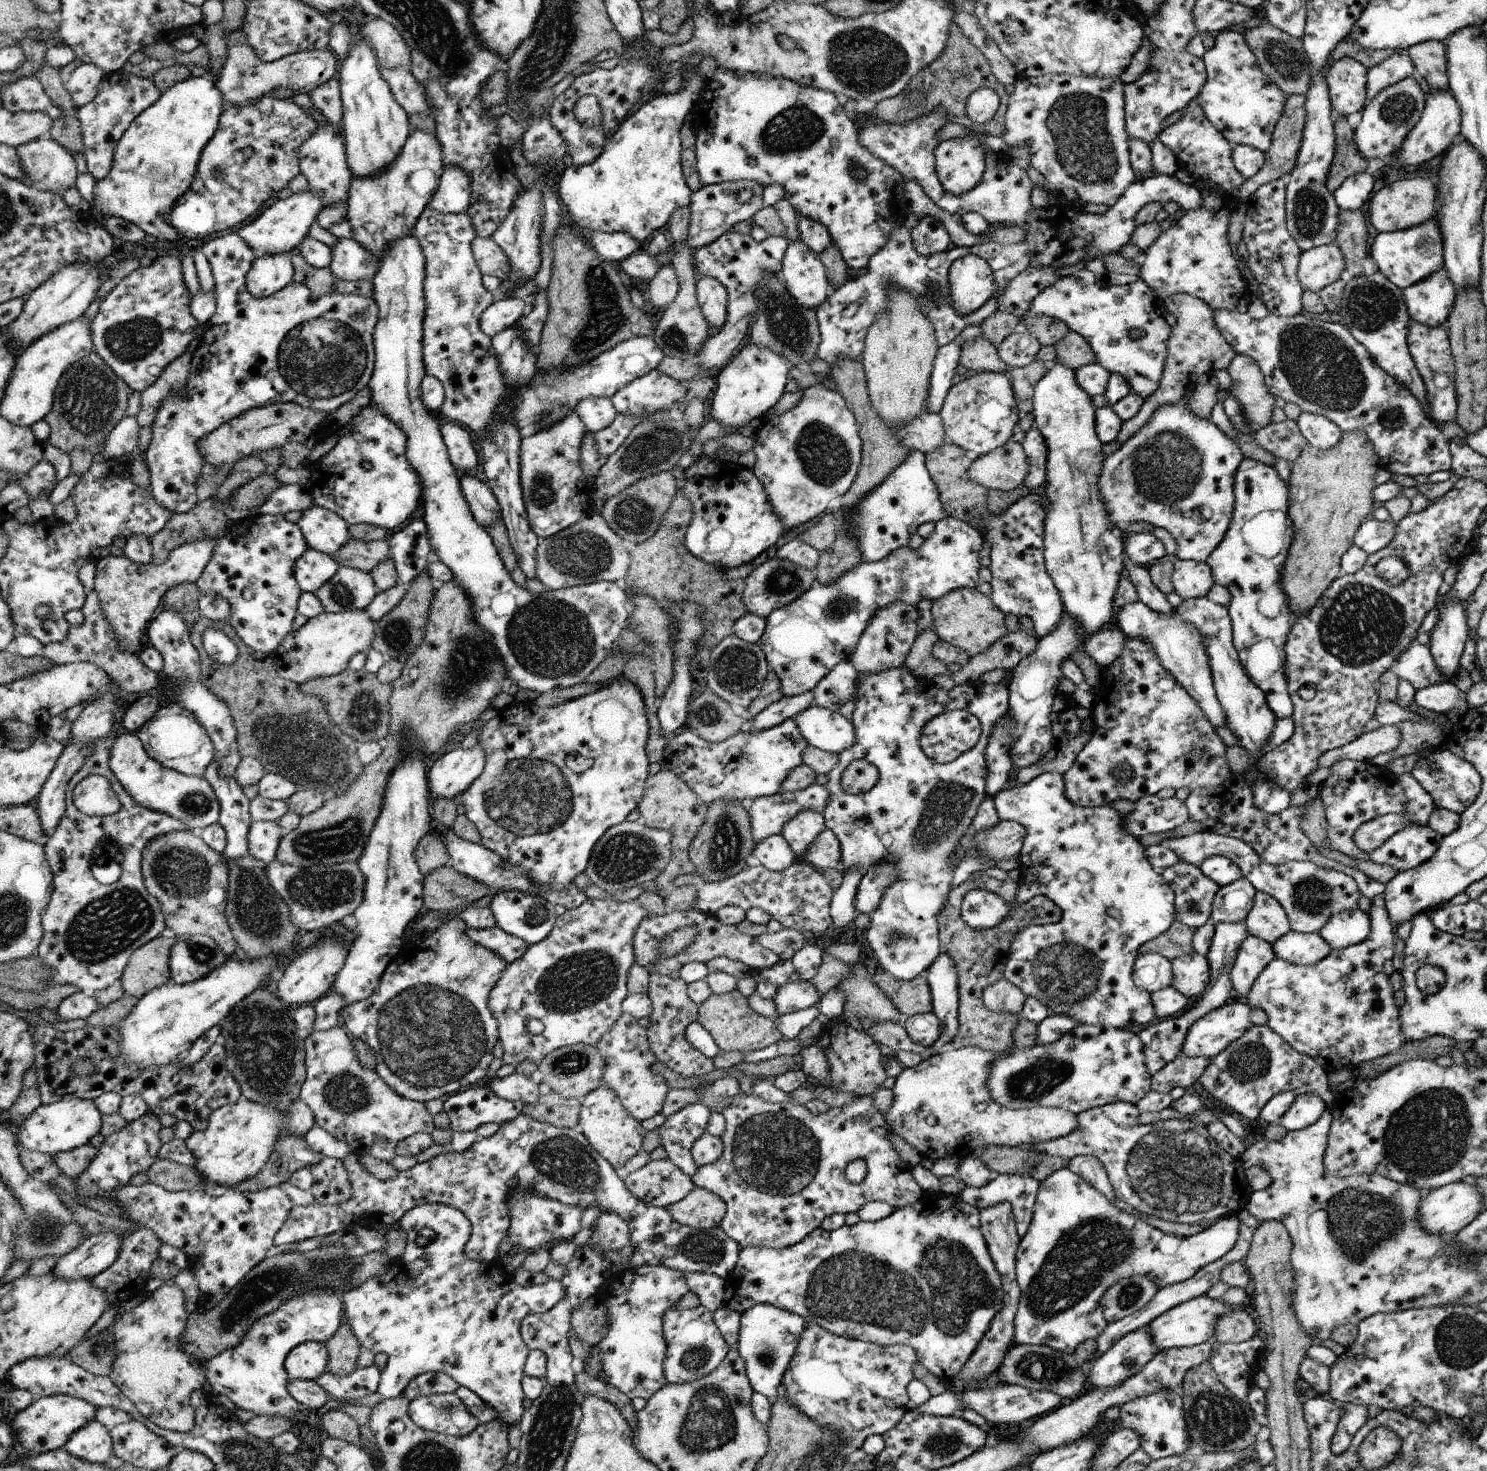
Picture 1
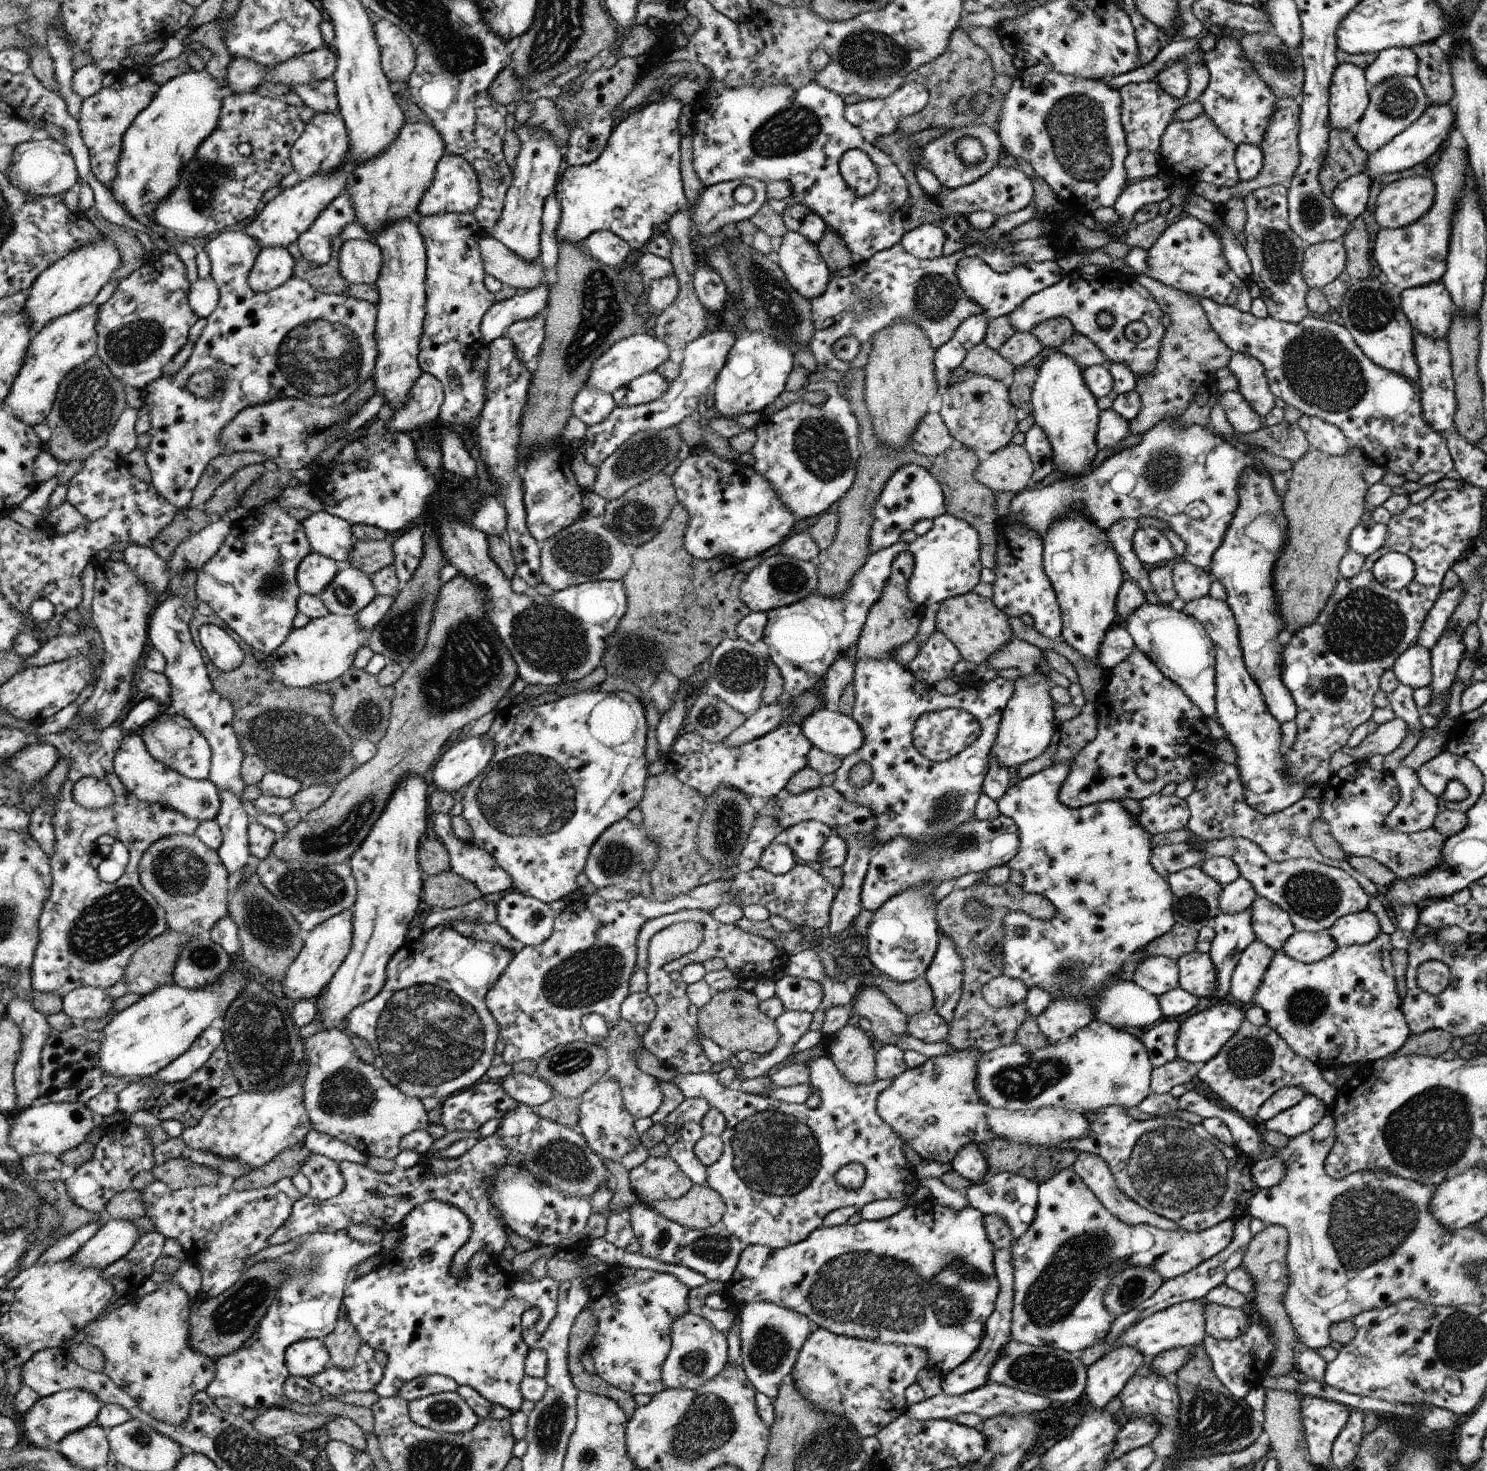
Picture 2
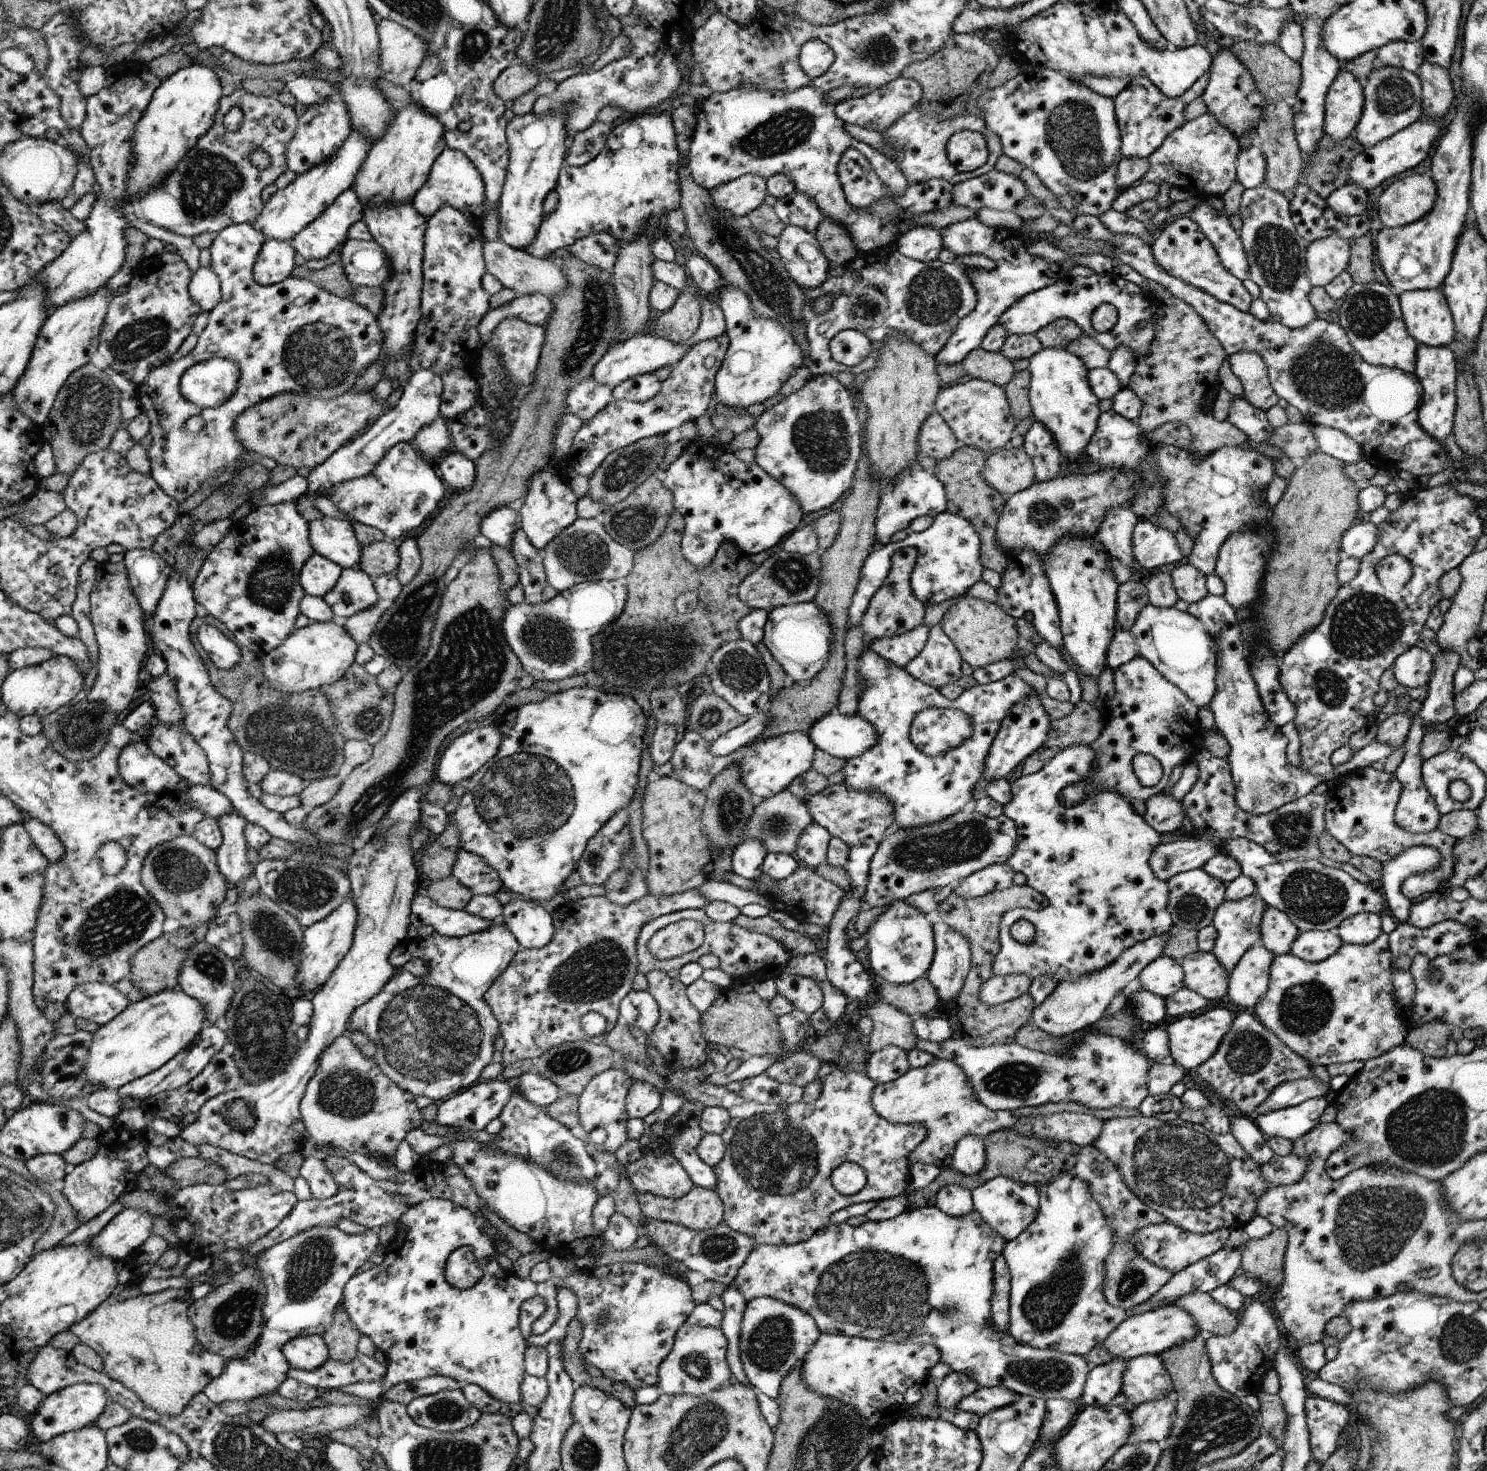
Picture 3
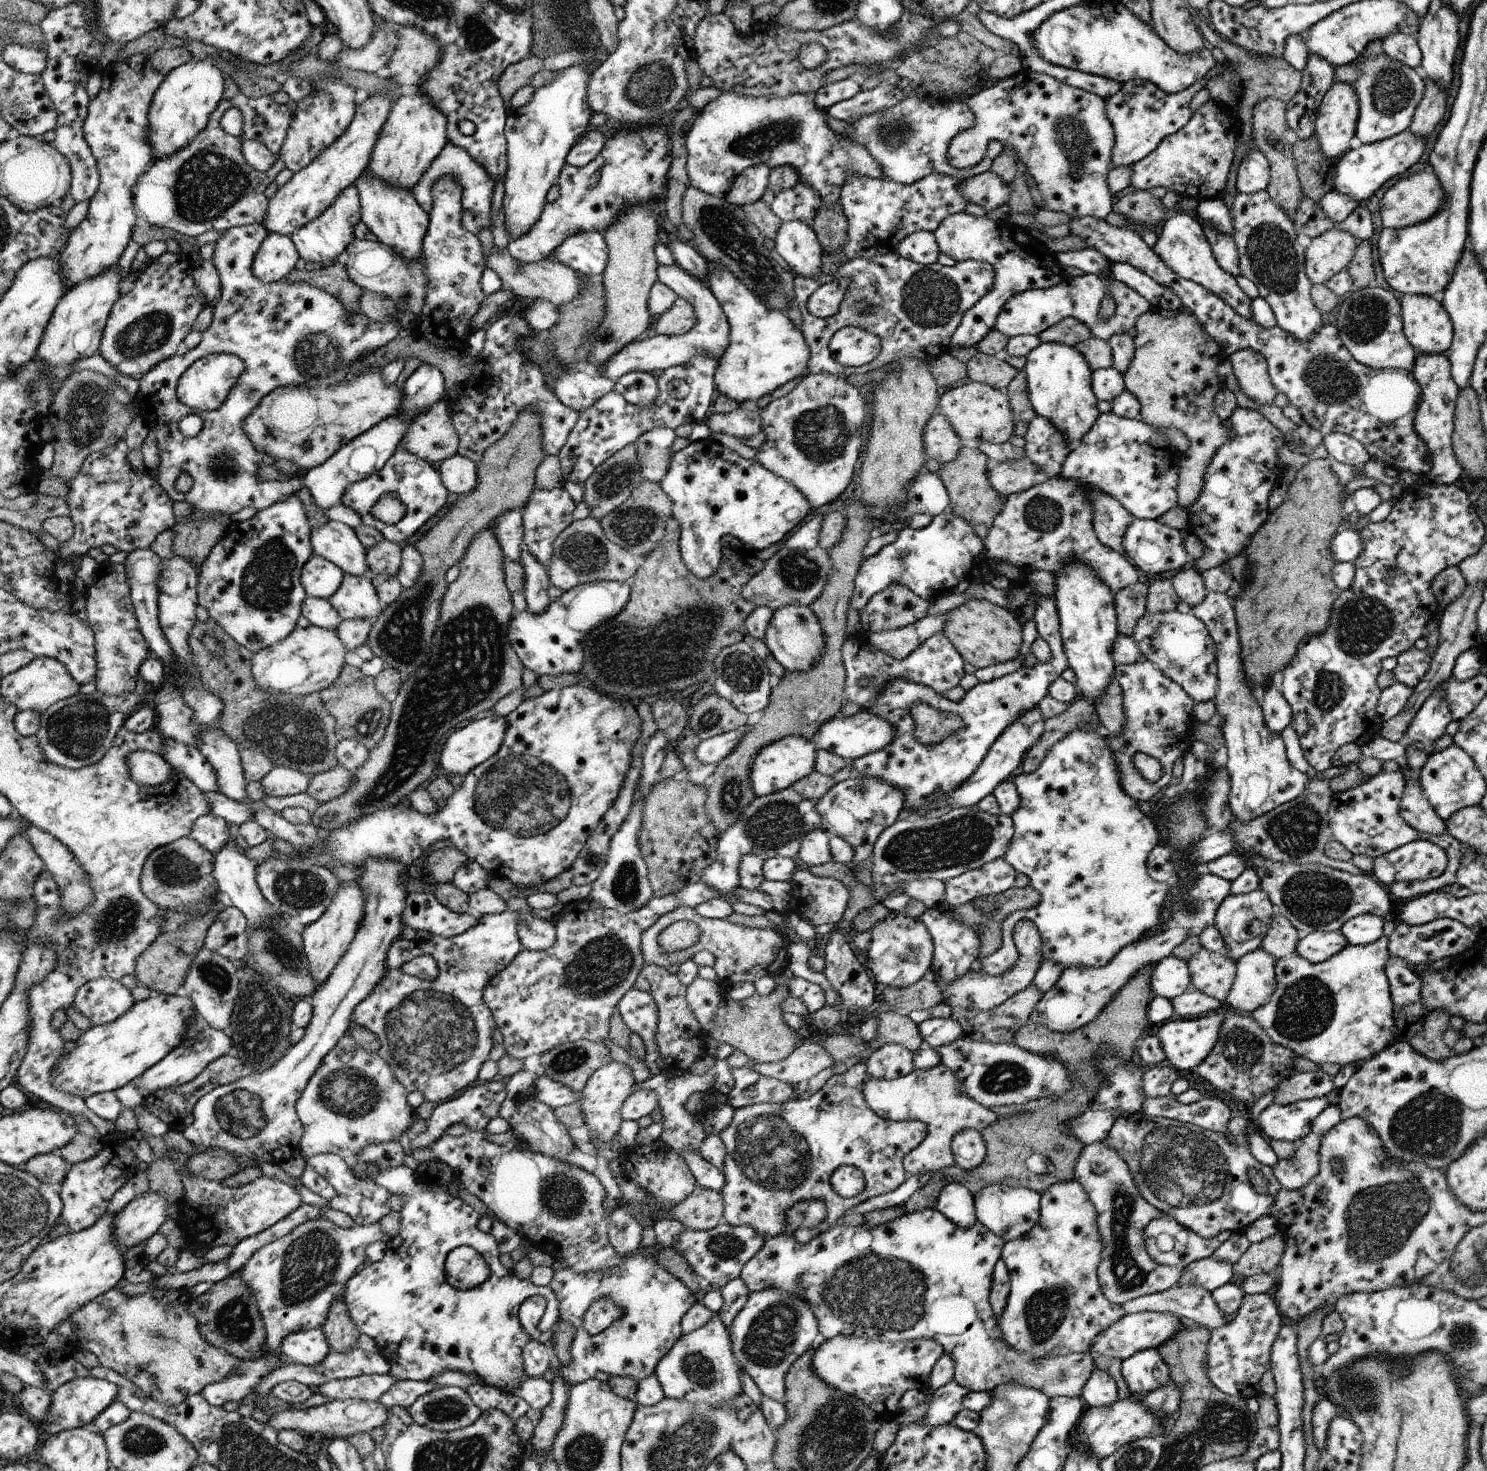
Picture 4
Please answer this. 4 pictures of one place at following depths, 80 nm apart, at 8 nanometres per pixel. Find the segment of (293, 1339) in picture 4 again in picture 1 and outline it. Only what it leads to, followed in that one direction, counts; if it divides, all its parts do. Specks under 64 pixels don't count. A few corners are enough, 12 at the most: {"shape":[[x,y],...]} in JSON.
{"shape":[[306,1341],[289,1352],[290,1380],[315,1381],[327,1372],[328,1346]]}

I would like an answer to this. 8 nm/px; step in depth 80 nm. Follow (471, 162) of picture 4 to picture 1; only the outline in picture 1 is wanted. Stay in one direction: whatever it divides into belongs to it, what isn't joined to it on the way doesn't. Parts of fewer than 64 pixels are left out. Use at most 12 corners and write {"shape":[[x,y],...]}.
{"shape":[[444,167],[429,207],[466,213],[472,180],[464,169]]}

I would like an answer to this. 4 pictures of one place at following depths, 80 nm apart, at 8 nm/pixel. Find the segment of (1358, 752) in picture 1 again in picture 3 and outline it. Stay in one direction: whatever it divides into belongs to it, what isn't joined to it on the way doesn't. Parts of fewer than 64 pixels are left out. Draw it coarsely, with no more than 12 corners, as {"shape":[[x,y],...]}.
{"shape":[[1411,699],[1408,712],[1379,723],[1375,740],[1402,748],[1422,703]]}

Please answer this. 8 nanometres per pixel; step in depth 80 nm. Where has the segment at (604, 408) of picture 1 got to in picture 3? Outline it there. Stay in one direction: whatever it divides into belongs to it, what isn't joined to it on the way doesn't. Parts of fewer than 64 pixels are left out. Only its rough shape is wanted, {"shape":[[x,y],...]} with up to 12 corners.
{"shape":[[593,377],[570,388],[568,411],[582,421],[612,402],[613,389]]}

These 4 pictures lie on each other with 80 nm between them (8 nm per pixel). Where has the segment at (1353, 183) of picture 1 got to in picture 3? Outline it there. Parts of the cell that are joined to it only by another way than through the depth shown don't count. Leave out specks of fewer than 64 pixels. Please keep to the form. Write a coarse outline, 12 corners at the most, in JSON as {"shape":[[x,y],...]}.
{"shape":[[1344,184],[1326,204],[1340,216],[1367,212],[1368,193]]}

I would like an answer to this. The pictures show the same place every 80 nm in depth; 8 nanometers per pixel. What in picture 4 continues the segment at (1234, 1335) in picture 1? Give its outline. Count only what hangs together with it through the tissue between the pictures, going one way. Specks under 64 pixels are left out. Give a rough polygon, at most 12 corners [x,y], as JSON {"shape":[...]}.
{"shape":[[1194,1284],[1138,1297],[1125,1313],[1160,1311],[1207,1328],[1226,1324],[1212,1293]]}

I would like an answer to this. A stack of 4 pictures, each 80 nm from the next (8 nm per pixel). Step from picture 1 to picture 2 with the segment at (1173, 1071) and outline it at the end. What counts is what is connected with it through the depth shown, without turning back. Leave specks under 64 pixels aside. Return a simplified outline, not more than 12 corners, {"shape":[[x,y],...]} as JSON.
{"shape":[[1177,1056],[1151,1073],[1150,1091],[1188,1084],[1204,1064]]}

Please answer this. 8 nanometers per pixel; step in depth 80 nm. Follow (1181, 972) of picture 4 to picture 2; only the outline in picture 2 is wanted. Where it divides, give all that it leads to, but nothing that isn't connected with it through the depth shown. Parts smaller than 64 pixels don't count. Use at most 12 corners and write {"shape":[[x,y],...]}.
{"shape":[[1156,955],[1138,964],[1133,982],[1159,998],[1179,987],[1177,962]]}

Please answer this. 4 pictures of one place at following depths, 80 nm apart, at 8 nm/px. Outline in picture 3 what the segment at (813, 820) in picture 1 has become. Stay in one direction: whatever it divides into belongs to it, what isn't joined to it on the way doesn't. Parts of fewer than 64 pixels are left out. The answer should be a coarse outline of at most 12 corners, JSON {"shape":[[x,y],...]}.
{"shape":[[812,823],[800,835],[796,859],[826,865],[831,835]]}

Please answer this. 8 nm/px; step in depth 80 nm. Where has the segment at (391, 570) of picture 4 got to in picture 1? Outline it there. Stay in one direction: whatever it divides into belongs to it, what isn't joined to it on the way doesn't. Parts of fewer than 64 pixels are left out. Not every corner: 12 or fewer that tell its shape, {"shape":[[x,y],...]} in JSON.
{"shape":[[351,537],[331,556],[340,566],[372,573],[390,556],[384,539]]}

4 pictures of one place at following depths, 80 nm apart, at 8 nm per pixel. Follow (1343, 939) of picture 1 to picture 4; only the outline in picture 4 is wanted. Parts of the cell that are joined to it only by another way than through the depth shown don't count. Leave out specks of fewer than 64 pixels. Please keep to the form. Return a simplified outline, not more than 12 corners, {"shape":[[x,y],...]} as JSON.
{"shape":[[1375,914],[1347,920],[1339,931],[1351,945],[1378,940],[1385,919]]}

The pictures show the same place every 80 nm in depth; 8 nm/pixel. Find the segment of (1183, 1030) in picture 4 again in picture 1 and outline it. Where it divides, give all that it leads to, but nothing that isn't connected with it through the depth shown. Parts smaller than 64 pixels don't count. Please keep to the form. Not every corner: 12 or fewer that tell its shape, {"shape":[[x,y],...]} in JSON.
{"shape":[[1227,1002],[1189,1029],[1182,1054],[1212,1060],[1254,1024]]}

